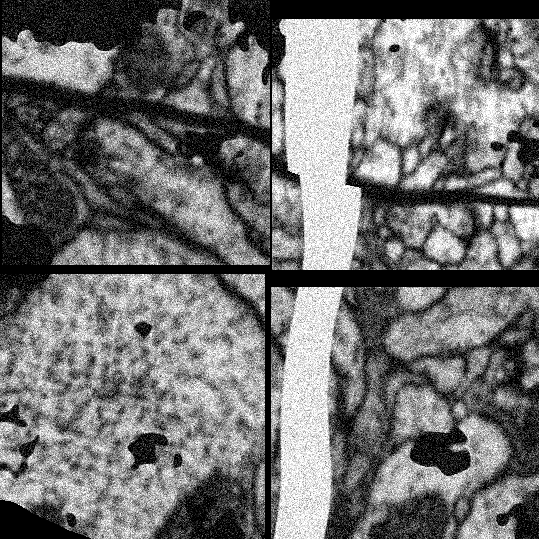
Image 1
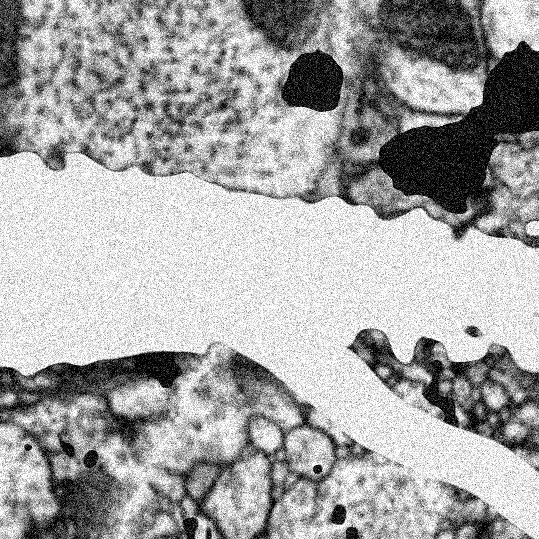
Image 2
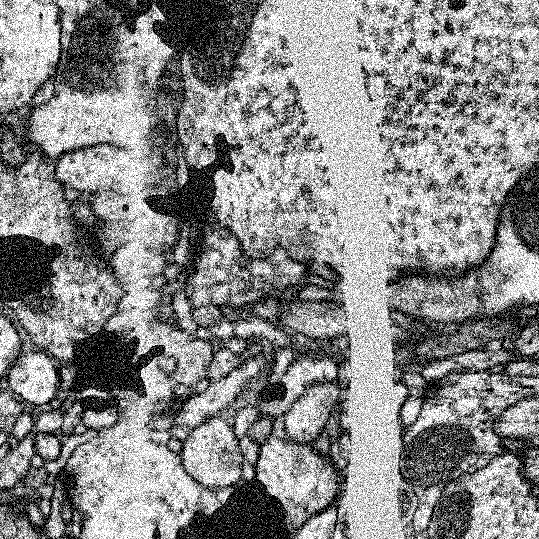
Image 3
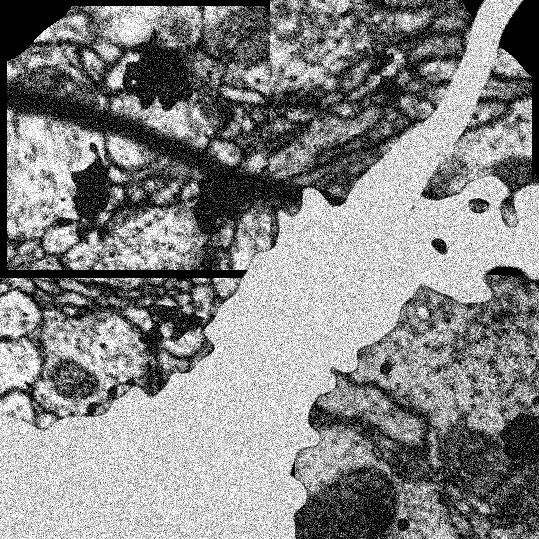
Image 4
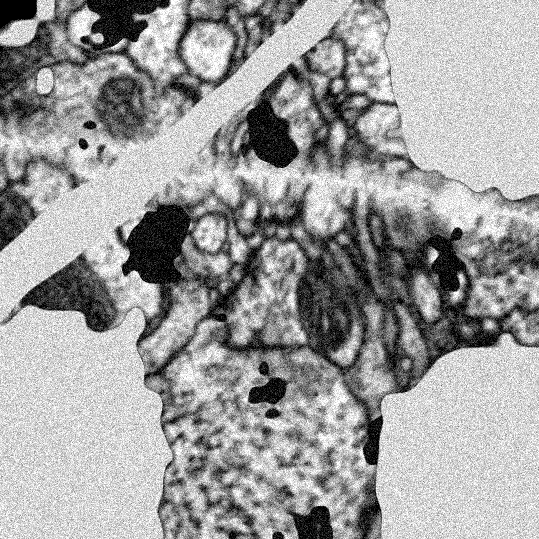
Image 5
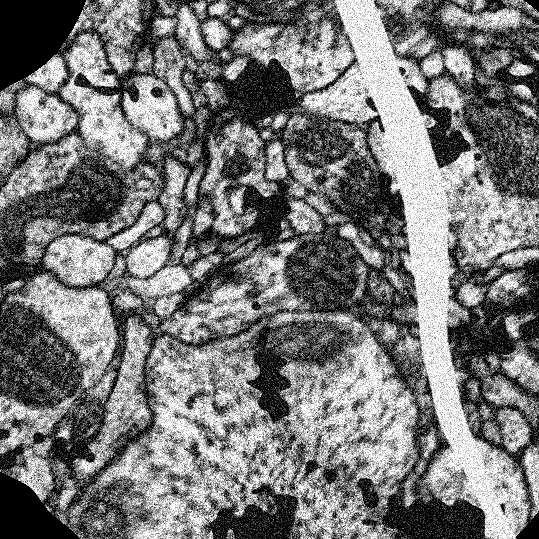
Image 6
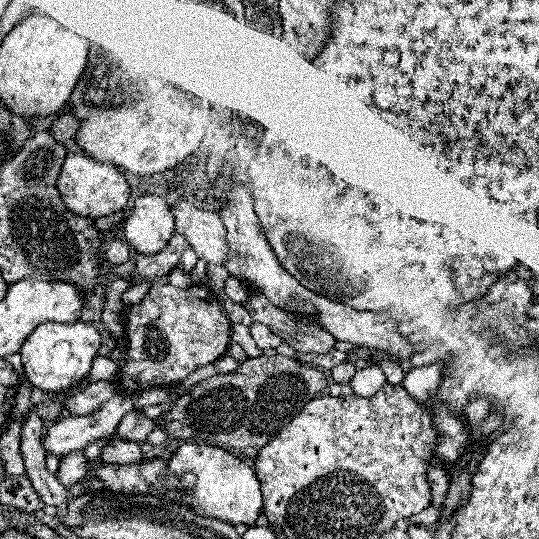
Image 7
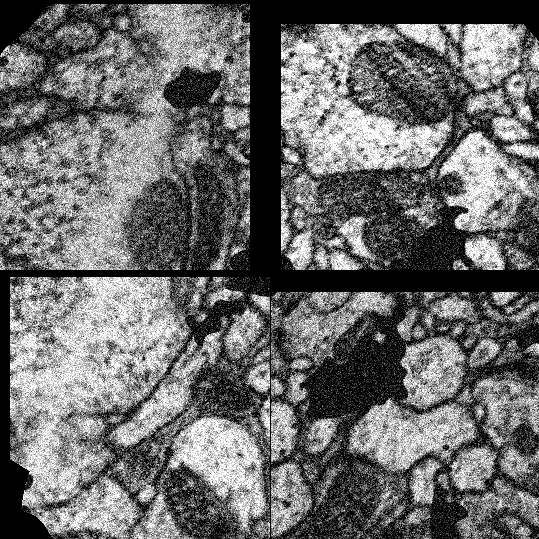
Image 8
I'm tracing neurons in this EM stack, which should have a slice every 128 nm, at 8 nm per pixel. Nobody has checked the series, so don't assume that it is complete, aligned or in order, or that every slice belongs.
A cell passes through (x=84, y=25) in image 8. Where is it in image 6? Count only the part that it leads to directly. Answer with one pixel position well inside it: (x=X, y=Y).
(x=516, y=432)

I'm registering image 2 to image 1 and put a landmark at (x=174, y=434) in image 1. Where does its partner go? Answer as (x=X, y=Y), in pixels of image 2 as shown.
(x=239, y=82)

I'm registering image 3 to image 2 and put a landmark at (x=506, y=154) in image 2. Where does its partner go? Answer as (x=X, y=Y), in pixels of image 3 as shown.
(x=32, y=193)

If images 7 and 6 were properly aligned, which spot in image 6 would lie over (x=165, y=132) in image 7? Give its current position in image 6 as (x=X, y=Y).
(x=97, y=335)

